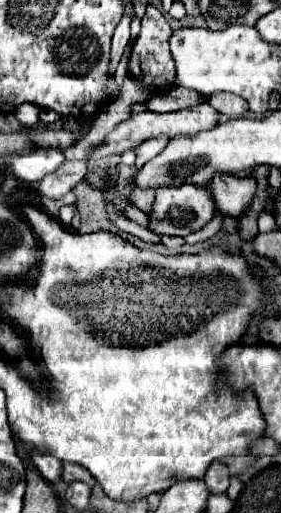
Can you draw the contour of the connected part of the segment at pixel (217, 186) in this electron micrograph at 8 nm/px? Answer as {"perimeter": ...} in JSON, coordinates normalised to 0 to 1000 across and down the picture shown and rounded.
{"perimeter":[[[769,339],[747,355],[747,374],[762,378],[769,405],[811,421],[861,421],[897,405],[911,378],[904,343],[811,343]]]}

